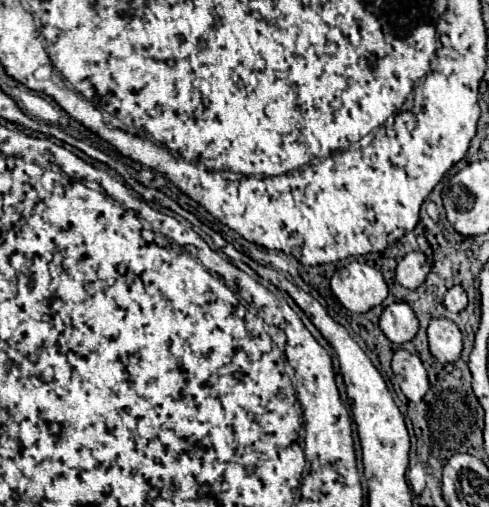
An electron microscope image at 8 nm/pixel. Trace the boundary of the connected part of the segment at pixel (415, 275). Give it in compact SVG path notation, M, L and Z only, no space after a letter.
M424 252L406 254L396 266L396 280L404 288L418 288L424 284L426 276L432 272L434 260Z

